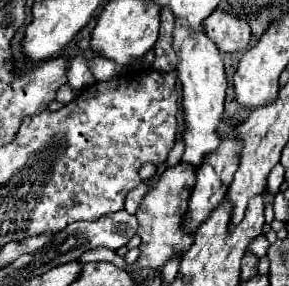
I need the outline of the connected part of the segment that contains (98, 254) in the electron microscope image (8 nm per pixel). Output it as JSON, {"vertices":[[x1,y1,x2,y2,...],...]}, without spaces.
{"vertices":[[93,248,91,252,85,252,77,262,79,264,87,264,87,262,99,262,99,260,105,260,105,262,113,262,117,264,119,268,125,268,125,260,123,256,119,256,117,252,111,252,109,248]]}

